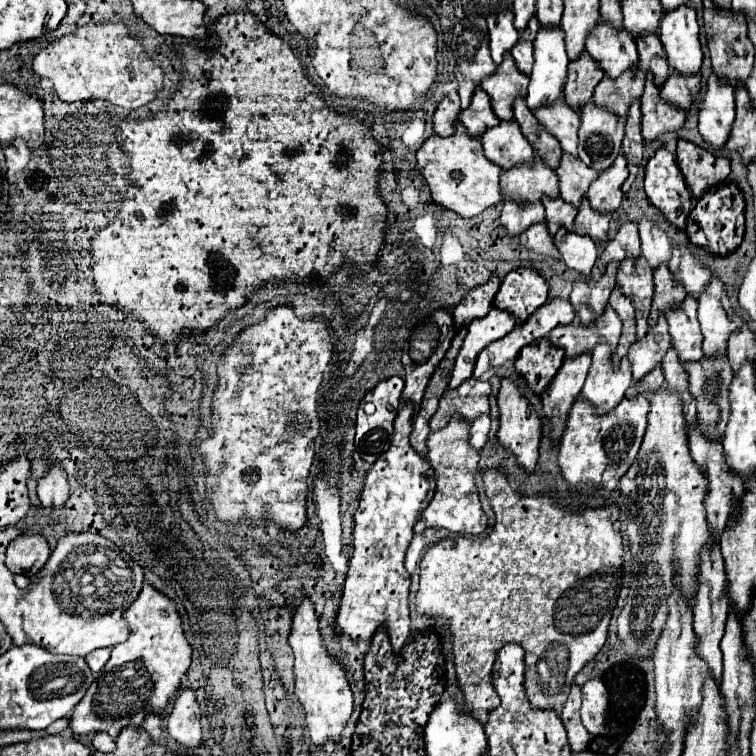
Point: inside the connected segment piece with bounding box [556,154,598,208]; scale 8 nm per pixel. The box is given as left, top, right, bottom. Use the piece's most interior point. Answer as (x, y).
(575, 177)

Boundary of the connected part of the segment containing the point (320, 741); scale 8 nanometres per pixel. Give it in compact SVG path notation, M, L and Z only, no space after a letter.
M304 600L296 608L288 642L294 650L294 676L296 676L294 694L298 696L302 708L306 710L306 728L312 744L324 746L326 740L340 742L342 730L352 716L352 690L348 686L342 666L336 660L332 660L324 648L318 630L318 620L314 614L314 604L310 600Z

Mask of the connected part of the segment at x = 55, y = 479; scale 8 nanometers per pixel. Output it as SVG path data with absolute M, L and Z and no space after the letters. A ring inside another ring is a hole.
M52 466L48 474L38 482L38 498L44 508L62 510L64 502L68 500L68 480L66 472L60 466Z

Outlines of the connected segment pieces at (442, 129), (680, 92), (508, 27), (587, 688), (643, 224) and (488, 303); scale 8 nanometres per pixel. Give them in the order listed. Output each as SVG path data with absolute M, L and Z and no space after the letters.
M450 92L444 96L444 100L438 104L434 112L434 132L438 136L450 136L454 132L454 122L458 120L462 108L460 108L460 98L458 92Z
M670 74L668 80L664 82L664 88L660 88L662 100L682 108L684 112L690 110L692 102L698 98L698 92L700 92L700 76Z
M500 12L488 16L488 34L490 34L490 54L496 64L502 62L504 54L512 50L518 42L518 32L512 22L512 12Z
M594 678L582 686L582 724L590 734L608 734L608 690Z
M640 220L640 240L642 240L642 256L648 260L650 268L658 268L670 262L672 244L668 236L658 230L650 220Z
M494 276L494 278L488 280L488 284L478 286L472 292L468 292L462 298L462 302L452 310L452 318L456 322L454 328L460 330L466 322L472 322L472 320L486 316L488 310L492 308L492 300L498 292L498 286L500 286L500 280Z

